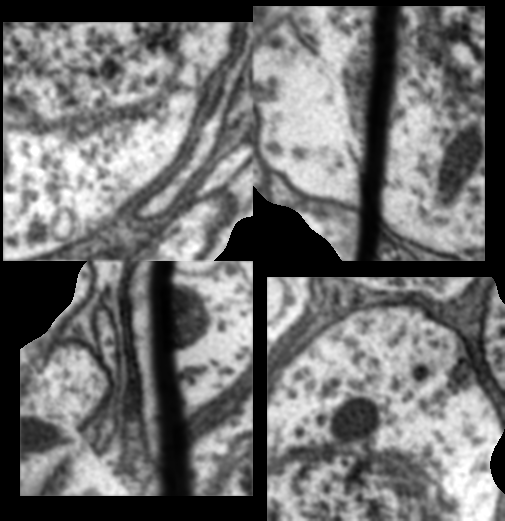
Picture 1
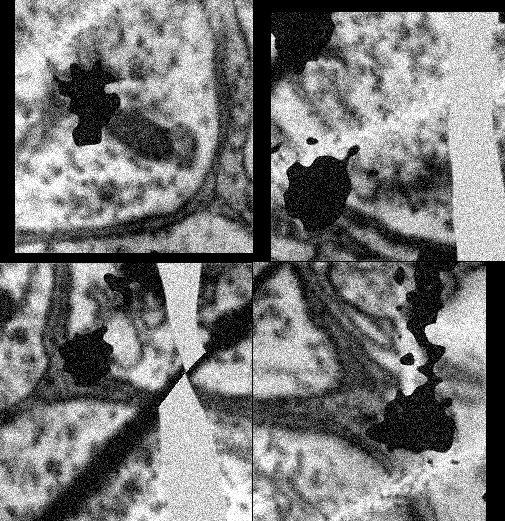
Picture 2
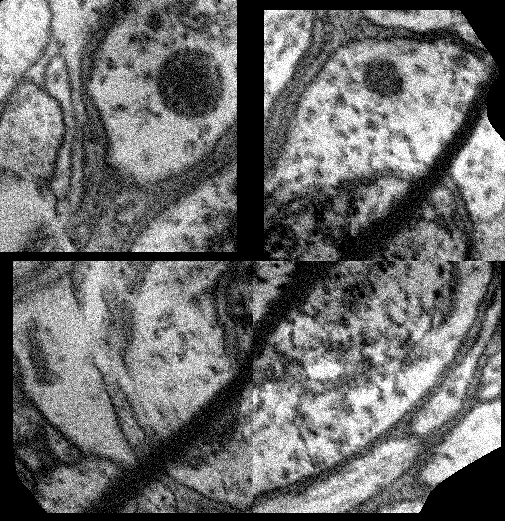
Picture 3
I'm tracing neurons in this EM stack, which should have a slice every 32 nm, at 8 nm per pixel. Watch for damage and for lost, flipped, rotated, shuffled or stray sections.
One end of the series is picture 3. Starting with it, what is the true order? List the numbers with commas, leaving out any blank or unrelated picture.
3, 2, 1

